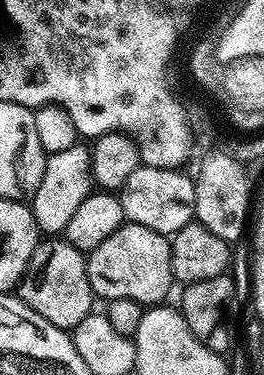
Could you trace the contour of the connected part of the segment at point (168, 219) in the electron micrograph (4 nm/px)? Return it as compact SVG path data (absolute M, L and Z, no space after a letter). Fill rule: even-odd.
M139 166L129 173L129 181L118 192L123 206L123 217L128 223L145 225L168 237L180 231L186 223L195 219L195 180L190 174L170 167Z

